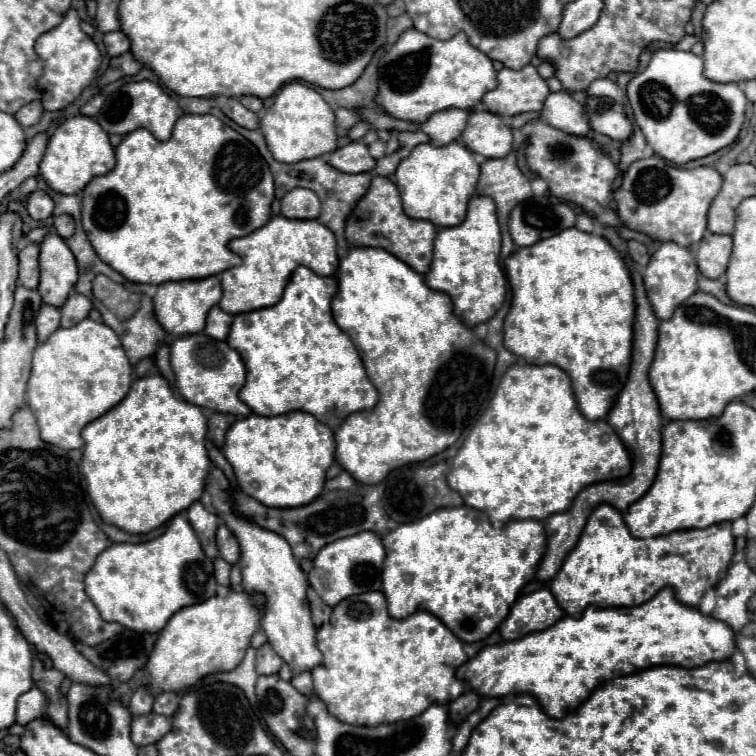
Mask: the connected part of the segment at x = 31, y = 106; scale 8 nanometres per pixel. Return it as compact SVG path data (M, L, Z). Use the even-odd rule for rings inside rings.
M32 101L28 105L24 105L20 111L16 111L16 121L22 125L22 127L30 127L30 125L36 125L42 117L42 105L40 101Z

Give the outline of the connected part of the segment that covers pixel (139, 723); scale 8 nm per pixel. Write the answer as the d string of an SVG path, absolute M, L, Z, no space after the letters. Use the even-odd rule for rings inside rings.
M148 713L144 717L132 719L132 741L138 747L146 747L150 743L158 743L172 729L172 721L164 715Z

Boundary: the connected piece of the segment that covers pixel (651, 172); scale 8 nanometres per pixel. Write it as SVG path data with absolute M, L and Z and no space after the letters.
M652 155L634 161L624 173L622 185L614 191L620 219L628 229L646 233L652 241L674 241L680 247L698 243L706 231L706 213L722 187L722 177L714 167L678 169L662 157Z

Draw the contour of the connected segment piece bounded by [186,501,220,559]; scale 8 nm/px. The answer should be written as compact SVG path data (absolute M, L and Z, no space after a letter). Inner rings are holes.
M196 501L188 511L186 511L186 517L192 525L192 529L196 531L202 547L204 547L204 553L214 559L218 555L218 549L216 549L216 541L214 541L214 535L216 535L216 529L220 525L220 519L216 513L212 513L210 509L206 509L200 501Z

